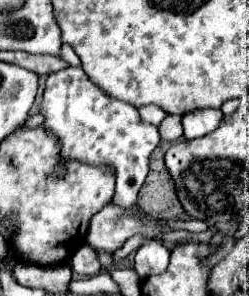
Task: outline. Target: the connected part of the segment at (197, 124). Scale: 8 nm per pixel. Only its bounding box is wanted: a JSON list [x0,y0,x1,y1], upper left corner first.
[183,110,223,140]

